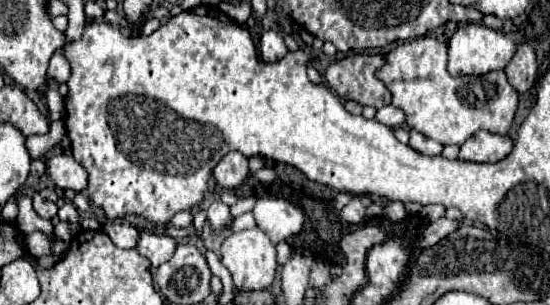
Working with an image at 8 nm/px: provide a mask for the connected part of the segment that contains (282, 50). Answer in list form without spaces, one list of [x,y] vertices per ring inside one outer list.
[[[275,30],[263,32],[261,42],[259,42],[259,50],[261,50],[261,56],[269,62],[275,62],[277,58],[283,58],[287,54],[287,46]]]

